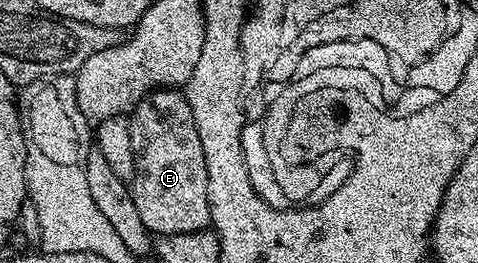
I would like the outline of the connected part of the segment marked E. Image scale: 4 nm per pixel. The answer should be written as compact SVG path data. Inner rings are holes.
M178 88L154 89L145 94L135 104L129 115L130 131L132 132L132 148L134 149L134 178L128 183L132 200L135 201L136 209L151 235L161 236L163 234L187 234L197 230L207 229L211 225L210 205L208 204L208 168L204 164L204 148L200 144L200 132L196 128L196 120L192 120L192 108L188 104L185 93Z

